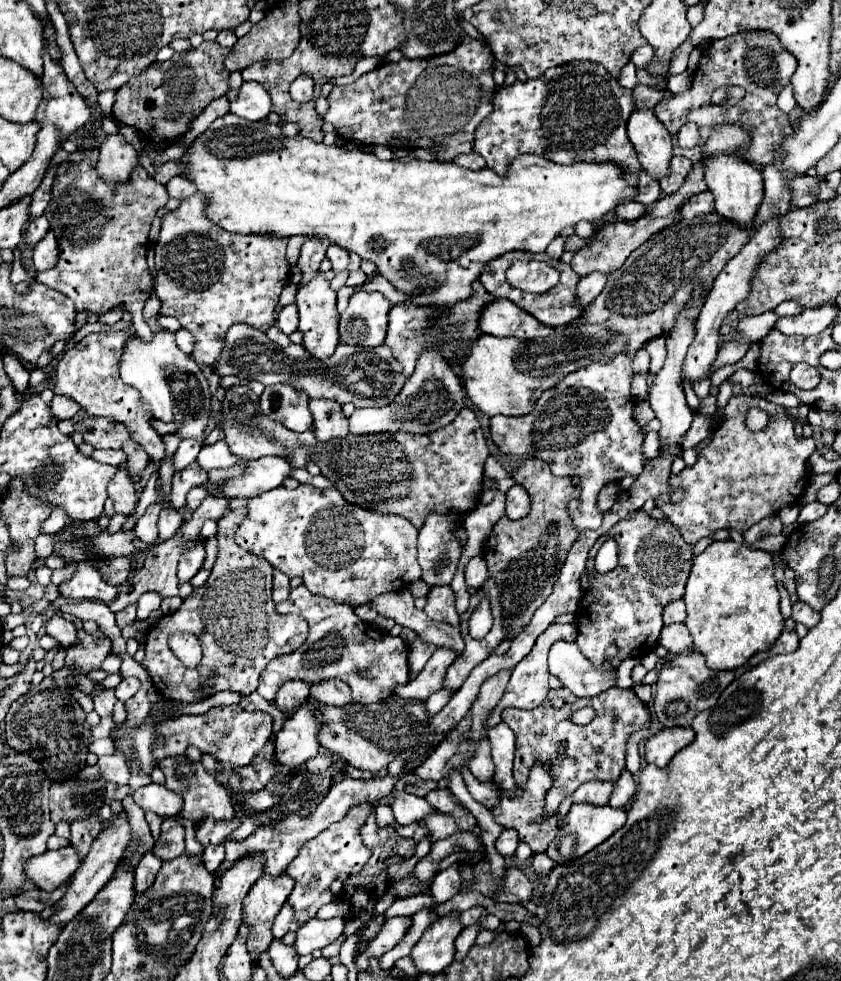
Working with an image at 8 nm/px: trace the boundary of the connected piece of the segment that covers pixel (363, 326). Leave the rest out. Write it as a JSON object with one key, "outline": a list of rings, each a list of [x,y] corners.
{"outline":[[[355,292],[339,320],[341,342],[365,348],[381,346],[387,334],[389,308],[391,302],[379,292]]]}

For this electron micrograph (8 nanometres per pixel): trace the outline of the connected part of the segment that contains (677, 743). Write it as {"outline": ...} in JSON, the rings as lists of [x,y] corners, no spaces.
{"outline":[[[663,728],[655,736],[651,736],[645,744],[645,758],[649,764],[659,768],[667,766],[669,760],[695,738],[693,728]]]}

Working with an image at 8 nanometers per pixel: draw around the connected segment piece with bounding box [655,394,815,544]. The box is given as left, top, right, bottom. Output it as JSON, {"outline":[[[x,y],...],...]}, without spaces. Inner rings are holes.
{"outline":[[[733,396],[729,404],[723,410],[723,420],[719,428],[713,434],[713,440],[701,450],[699,460],[695,462],[693,468],[685,468],[681,474],[671,474],[669,482],[671,488],[663,496],[655,498],[655,506],[663,510],[667,520],[679,528],[681,536],[685,542],[695,544],[705,536],[713,536],[717,530],[739,530],[745,532],[759,520],[777,514],[781,508],[797,504],[799,498],[803,496],[803,490],[809,480],[809,470],[807,470],[807,460],[815,452],[815,440],[799,440],[795,436],[795,422],[785,416],[785,410],[777,404],[767,402],[765,398],[759,396]],[[749,408],[761,408],[767,410],[771,416],[769,428],[763,432],[751,432],[745,426],[745,414]],[[675,490],[683,490],[683,498],[679,502],[671,502],[671,496]]]}

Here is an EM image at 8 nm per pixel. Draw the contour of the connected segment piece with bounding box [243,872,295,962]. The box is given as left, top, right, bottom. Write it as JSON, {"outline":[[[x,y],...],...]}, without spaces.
{"outline":[[[285,872],[279,876],[261,874],[261,878],[253,884],[247,898],[243,900],[245,908],[245,924],[251,924],[251,934],[247,938],[247,950],[251,960],[255,962],[261,952],[265,952],[273,940],[271,926],[279,910],[283,908],[287,896],[291,894],[295,880]]]}

